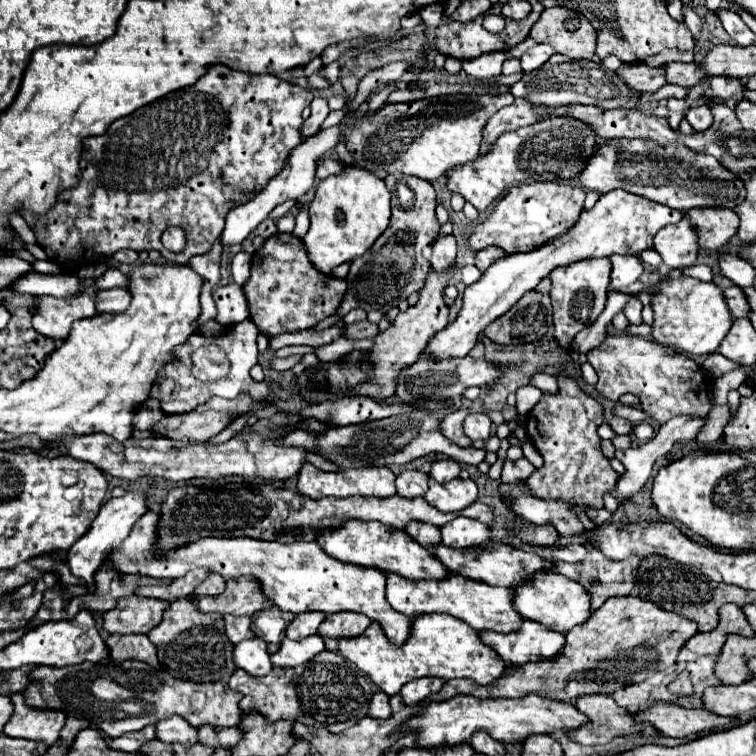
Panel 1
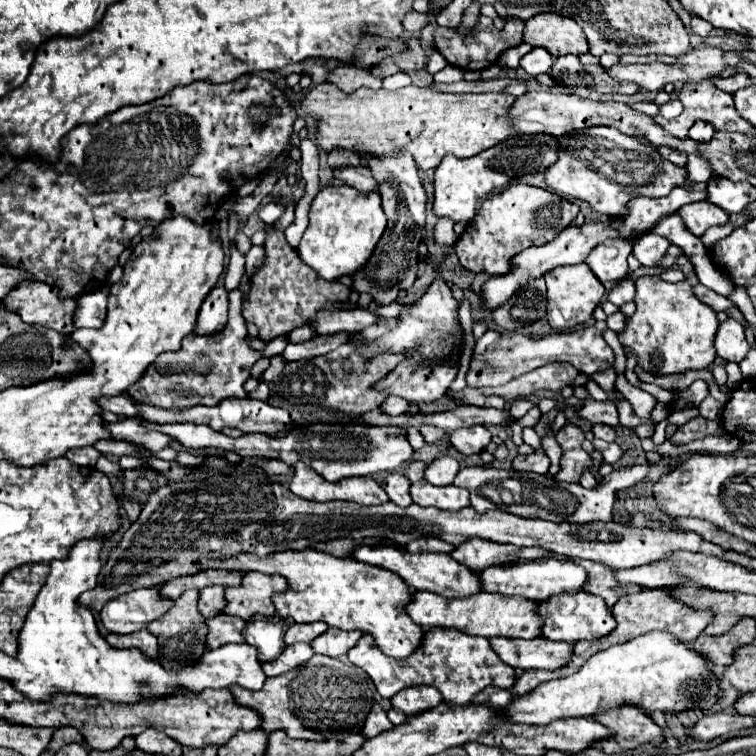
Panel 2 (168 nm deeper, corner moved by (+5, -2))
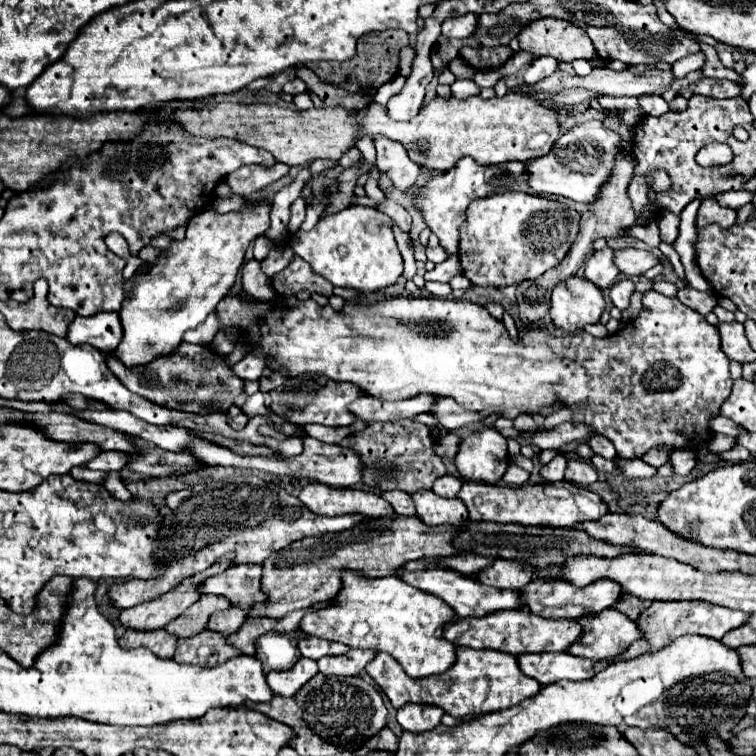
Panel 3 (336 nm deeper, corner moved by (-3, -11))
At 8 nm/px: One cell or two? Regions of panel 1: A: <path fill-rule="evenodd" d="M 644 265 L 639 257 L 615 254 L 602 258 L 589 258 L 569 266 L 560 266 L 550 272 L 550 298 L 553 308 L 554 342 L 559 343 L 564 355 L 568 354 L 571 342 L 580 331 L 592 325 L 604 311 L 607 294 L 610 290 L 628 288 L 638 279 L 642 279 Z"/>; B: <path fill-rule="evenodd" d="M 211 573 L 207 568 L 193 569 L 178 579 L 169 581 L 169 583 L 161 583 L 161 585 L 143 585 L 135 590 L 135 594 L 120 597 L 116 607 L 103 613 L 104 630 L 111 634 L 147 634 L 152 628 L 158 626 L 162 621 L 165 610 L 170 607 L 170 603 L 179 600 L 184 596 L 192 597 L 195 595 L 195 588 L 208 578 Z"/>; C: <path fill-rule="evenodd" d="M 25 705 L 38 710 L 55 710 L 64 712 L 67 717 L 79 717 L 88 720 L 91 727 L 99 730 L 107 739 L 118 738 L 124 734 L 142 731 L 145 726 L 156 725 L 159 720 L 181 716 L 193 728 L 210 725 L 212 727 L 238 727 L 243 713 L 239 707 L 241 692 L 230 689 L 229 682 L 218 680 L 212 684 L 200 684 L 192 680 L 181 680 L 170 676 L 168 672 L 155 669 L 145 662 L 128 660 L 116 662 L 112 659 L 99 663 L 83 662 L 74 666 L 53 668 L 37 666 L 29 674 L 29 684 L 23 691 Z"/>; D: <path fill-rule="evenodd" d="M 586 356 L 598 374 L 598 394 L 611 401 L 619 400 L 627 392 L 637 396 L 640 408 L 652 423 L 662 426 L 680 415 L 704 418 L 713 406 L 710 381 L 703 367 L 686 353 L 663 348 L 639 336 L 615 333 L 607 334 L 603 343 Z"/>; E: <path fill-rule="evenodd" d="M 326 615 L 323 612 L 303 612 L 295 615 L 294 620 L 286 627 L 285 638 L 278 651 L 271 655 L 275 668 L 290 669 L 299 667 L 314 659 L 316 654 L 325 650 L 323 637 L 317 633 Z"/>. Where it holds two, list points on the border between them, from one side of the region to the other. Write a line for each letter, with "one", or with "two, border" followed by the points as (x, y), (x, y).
A: two, border (608, 257), (607, 259), (610, 262), (610, 289)
B: two, border (135, 593), (163, 599), (169, 603)
C: one
D: one
E: two, border (317, 633), (299, 639), (285, 637)

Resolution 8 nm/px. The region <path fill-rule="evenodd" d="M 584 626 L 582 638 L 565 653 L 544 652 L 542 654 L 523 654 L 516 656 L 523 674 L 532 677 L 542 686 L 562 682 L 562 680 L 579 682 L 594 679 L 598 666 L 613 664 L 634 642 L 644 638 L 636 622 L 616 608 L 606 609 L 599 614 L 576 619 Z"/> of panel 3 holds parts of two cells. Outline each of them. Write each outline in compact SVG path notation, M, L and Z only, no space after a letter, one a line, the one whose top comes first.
M616 608L606 609L599 612L599 614L589 615L576 620L585 629L579 642L570 648L569 654L590 659L598 666L613 664L615 659L626 651L628 647L644 638L644 633L640 631L637 623Z
M544 652L516 656L523 674L532 677L542 686L562 682L579 682L594 679L598 665L590 659L565 653Z

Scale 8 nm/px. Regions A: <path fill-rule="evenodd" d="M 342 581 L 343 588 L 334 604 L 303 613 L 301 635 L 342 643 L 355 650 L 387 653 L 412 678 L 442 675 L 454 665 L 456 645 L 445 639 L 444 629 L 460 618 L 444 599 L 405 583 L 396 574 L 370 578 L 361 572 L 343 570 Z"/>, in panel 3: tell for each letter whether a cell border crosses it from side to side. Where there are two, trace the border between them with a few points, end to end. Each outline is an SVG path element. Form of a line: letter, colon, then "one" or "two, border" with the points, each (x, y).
A: one

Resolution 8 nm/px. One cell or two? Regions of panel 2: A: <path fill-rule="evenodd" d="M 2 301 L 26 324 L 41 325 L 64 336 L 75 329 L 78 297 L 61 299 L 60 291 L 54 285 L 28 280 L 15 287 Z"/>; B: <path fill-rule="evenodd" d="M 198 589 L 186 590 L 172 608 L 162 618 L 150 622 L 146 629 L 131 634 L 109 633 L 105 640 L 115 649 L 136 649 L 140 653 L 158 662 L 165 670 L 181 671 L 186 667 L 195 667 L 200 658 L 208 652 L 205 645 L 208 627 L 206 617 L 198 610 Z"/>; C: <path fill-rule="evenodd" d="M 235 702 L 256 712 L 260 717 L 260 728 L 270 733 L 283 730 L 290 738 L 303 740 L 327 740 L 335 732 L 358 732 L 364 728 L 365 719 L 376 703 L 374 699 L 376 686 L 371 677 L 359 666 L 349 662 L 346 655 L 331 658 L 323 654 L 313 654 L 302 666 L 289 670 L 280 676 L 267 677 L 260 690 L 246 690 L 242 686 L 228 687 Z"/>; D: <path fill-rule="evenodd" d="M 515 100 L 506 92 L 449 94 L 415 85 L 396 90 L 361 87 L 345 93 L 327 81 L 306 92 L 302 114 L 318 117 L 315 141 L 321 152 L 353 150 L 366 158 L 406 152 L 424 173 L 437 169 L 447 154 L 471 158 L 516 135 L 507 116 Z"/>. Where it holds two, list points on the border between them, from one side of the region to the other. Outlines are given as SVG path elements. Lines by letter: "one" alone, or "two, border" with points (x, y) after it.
A: one
B: two, border (145, 629), (156, 639), (156, 660)
C: one
D: one

